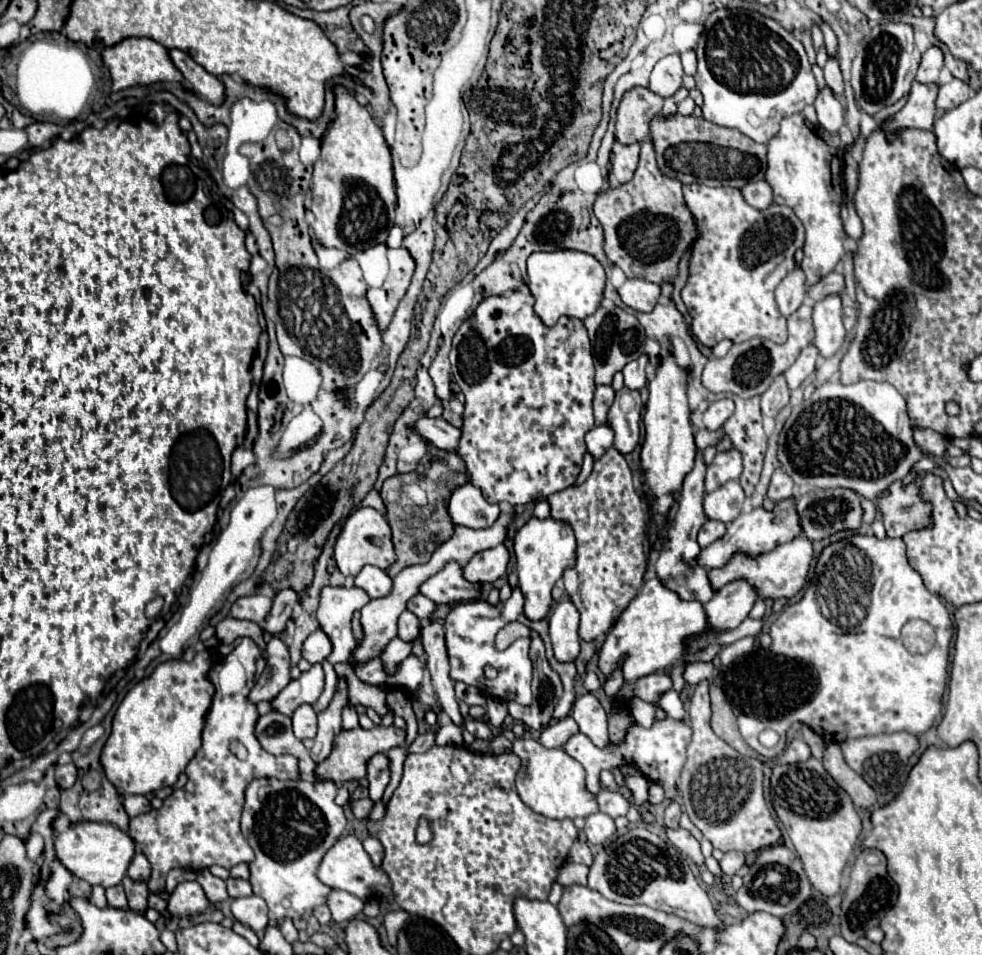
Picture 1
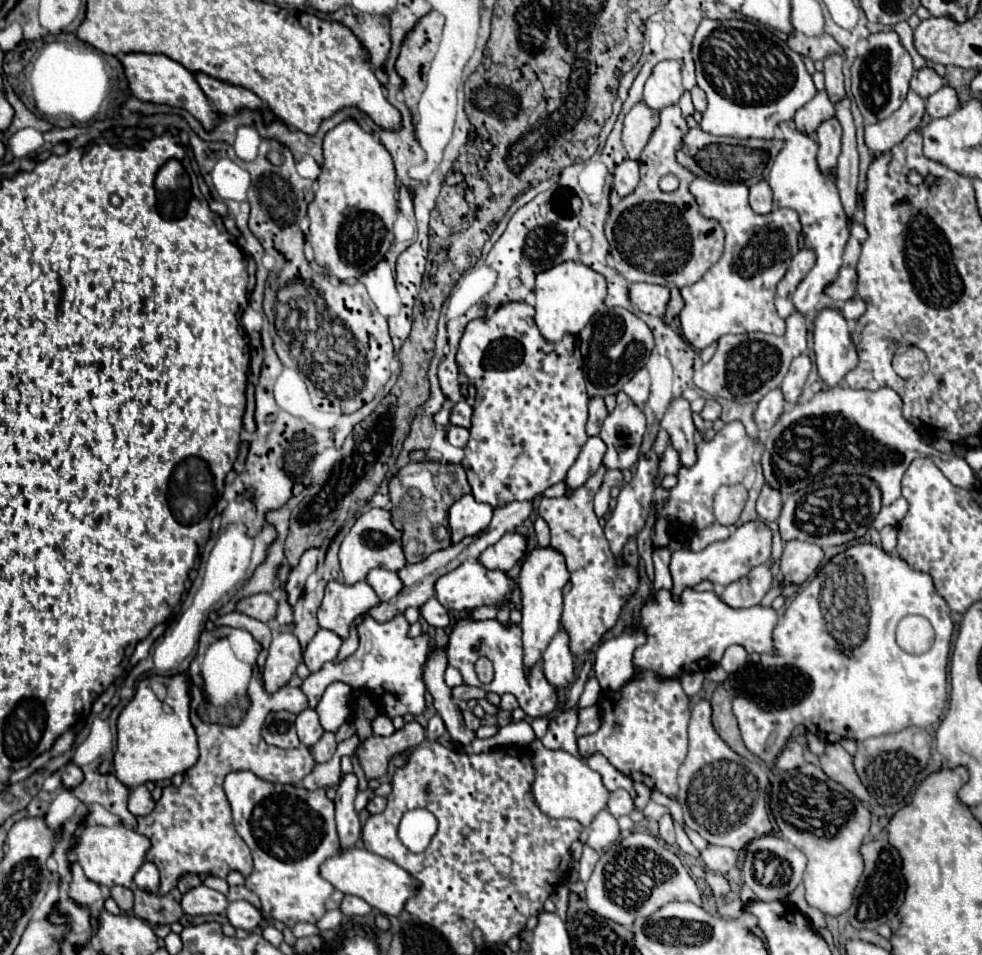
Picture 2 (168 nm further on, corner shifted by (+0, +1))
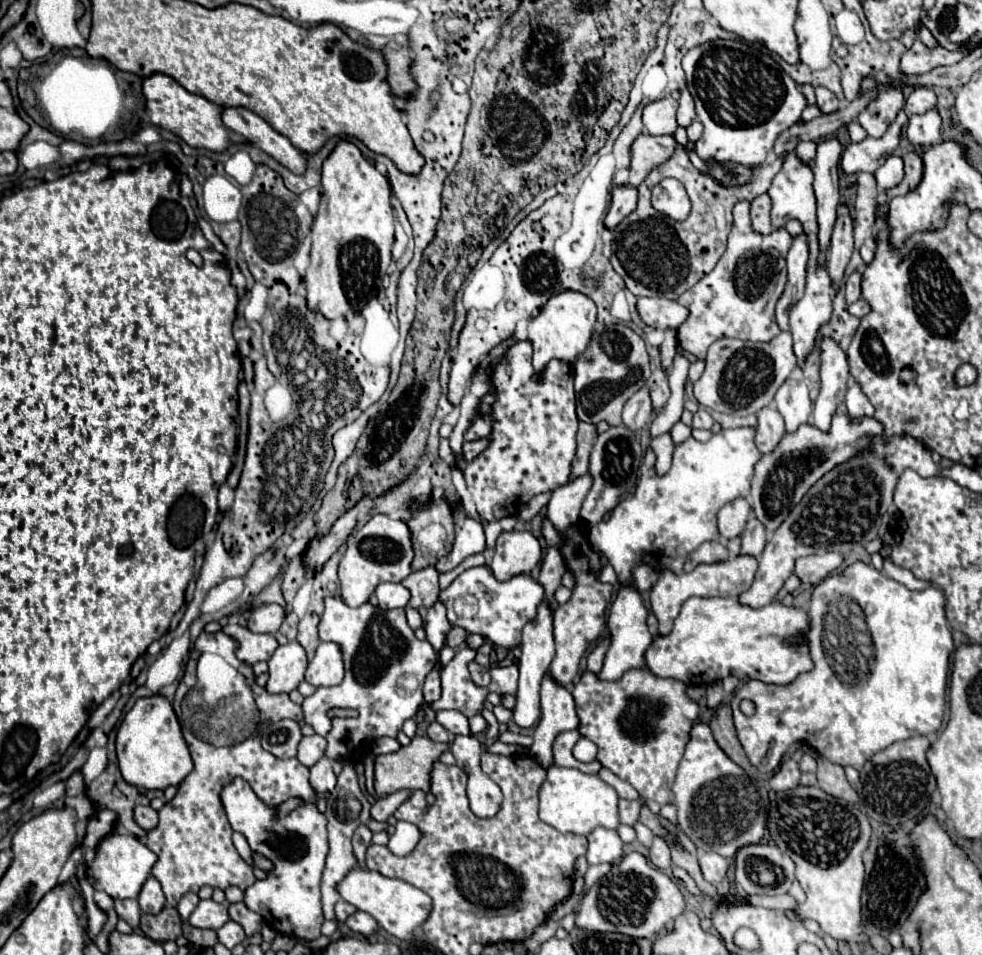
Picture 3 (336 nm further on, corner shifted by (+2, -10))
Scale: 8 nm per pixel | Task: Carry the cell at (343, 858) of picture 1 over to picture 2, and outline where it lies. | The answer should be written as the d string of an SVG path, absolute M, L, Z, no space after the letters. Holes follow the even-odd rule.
M350 848L328 858L322 864L320 874L340 892L364 898L372 908L386 916L398 916L404 910L404 904L410 898L414 898L414 894L418 894L420 890L420 882L412 878L404 868L382 856L368 852L366 848Z

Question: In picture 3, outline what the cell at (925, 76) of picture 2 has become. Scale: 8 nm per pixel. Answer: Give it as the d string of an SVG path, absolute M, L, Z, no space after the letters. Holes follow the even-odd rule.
M914 87L914 91L910 93L910 97L906 99L906 107L904 111L908 115L914 113L926 113L928 109L936 107L936 93L930 87Z

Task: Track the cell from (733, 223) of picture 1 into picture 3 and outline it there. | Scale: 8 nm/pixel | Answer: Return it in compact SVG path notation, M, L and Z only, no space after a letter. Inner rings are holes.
M738 201L734 205L734 225L730 231L726 253L720 257L712 273L702 277L692 289L688 289L688 293L682 293L678 299L678 303L690 311L688 319L678 327L678 343L682 345L684 351L692 353L696 359L704 359L708 347L716 339L732 337L746 341L772 341L780 333L780 327L776 325L774 317L774 305L780 299L786 285L786 253L792 245L792 239L794 237L784 227L772 231L770 235L756 233L750 225L748 201Z

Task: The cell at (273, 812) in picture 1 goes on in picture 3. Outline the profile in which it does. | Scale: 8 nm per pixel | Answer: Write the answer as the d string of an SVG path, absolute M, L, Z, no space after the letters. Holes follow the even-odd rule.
M236 777L222 789L222 805L234 831L242 833L250 849L272 863L266 879L258 879L244 893L248 909L264 917L266 925L276 933L290 935L294 939L318 939L324 923L320 901L320 877L328 855L326 815L318 811L316 803L304 803L290 811L286 817L278 817L276 807L268 807L252 791L248 781Z

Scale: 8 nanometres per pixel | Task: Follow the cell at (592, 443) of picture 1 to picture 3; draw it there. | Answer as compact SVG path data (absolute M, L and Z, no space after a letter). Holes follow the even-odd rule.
M586 473L552 491L546 517L556 525L556 529L566 529L572 521L580 519L578 517L580 505L590 487L592 487L592 475Z

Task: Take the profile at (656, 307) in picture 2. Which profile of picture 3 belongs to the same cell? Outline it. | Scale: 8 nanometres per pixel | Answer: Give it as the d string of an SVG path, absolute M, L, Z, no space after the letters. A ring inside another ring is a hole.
M640 297L636 309L648 327L658 327L662 331L676 329L688 317L688 309L684 309L678 301L668 301L662 297Z

